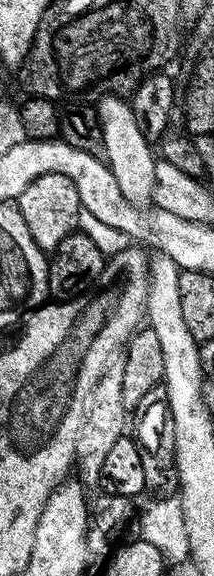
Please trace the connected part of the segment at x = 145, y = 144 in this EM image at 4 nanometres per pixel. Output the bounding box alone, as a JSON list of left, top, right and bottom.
[95,94,156,209]

